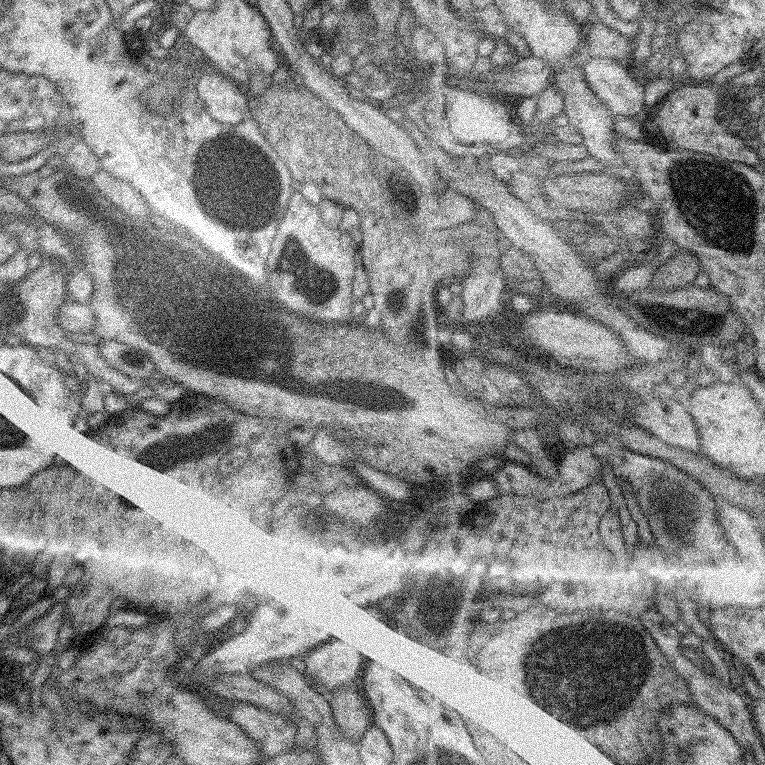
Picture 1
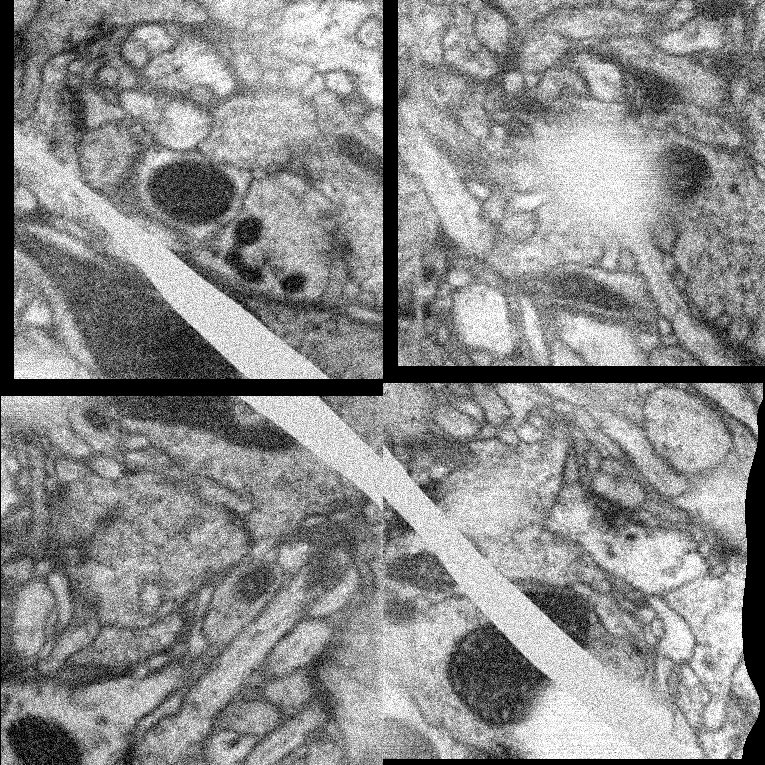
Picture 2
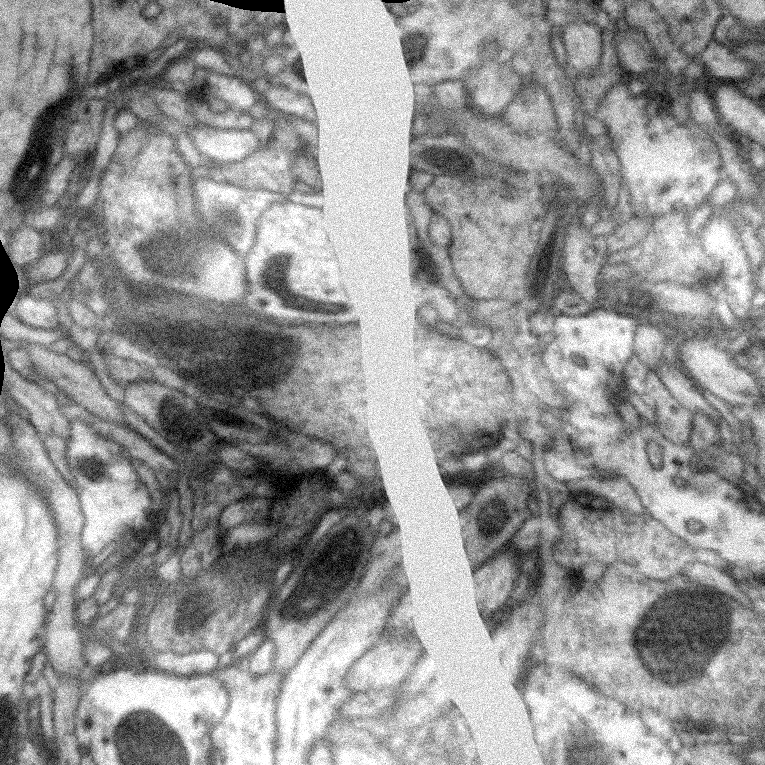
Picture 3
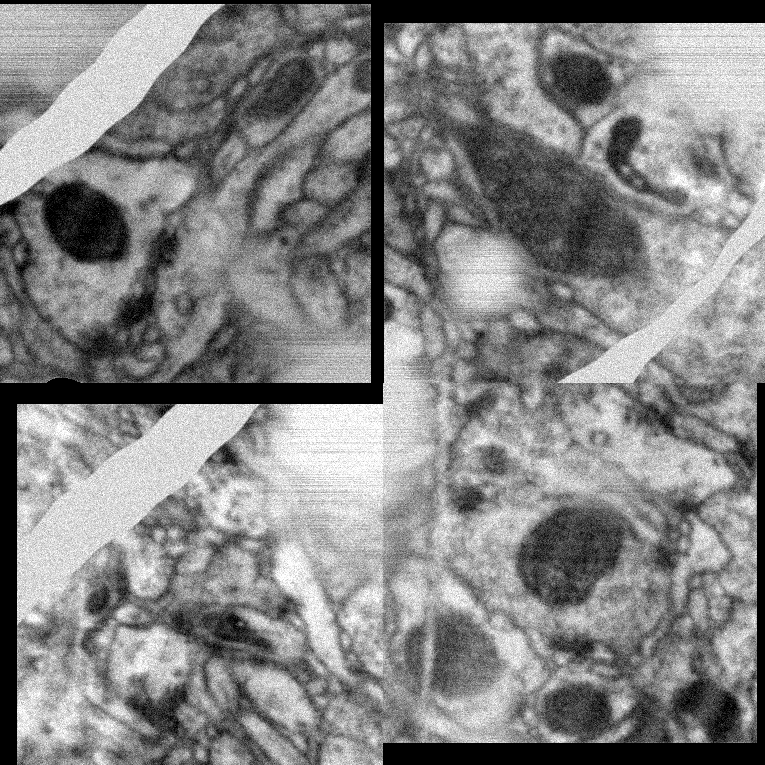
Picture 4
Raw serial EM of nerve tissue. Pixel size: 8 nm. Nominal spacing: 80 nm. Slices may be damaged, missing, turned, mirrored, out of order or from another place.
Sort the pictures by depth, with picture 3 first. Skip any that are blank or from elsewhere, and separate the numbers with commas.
3, 4, 2, 1

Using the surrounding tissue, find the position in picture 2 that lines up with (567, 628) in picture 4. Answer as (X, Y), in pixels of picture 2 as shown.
(508, 744)

